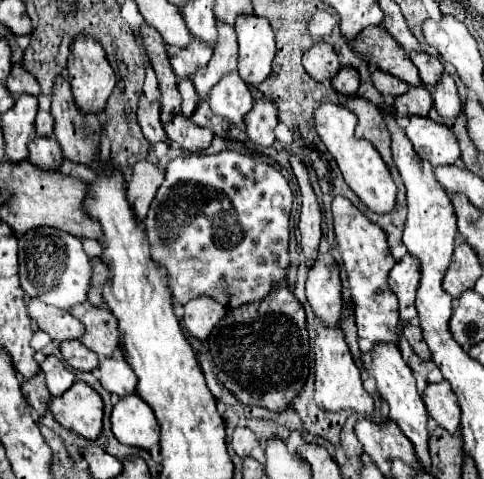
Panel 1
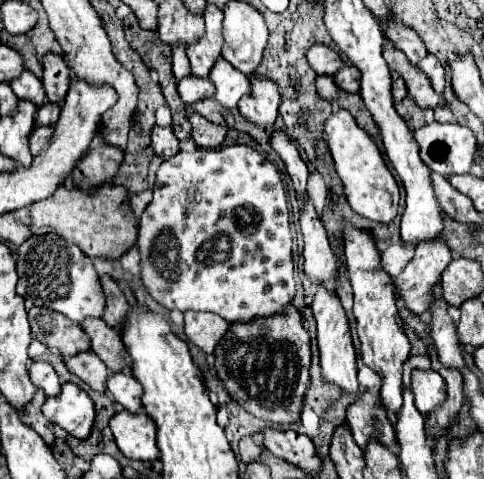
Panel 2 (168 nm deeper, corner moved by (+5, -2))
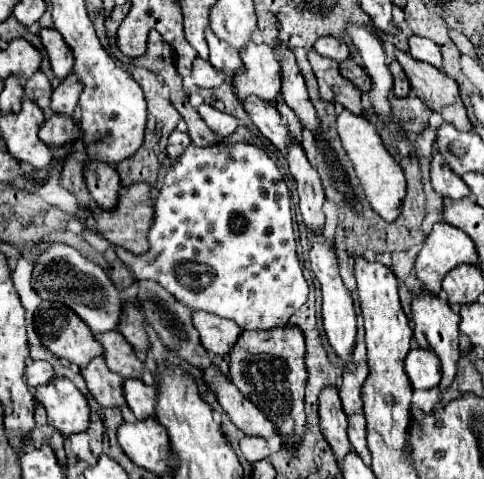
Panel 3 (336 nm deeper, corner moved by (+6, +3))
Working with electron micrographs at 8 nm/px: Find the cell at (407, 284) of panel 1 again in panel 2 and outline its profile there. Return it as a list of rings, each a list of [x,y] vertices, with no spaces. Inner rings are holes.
[[[442,241],[420,243],[416,245],[412,261],[404,267],[404,271],[396,277],[396,297],[404,301],[404,305],[416,313],[428,313],[430,289],[438,283],[440,273],[450,263],[450,249]]]

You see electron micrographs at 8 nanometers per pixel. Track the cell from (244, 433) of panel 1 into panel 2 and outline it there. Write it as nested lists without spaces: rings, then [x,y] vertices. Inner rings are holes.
[[[248,435],[240,439],[238,447],[240,447],[240,457],[242,457],[244,463],[252,463],[252,461],[256,461],[256,459],[260,457],[260,453],[262,453],[262,449],[260,449],[260,447],[254,443],[254,439],[248,437]]]

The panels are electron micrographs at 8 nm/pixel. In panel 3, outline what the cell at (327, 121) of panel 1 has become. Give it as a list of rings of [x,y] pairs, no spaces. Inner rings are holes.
[[[343,110],[337,118],[337,132],[339,138],[343,142],[343,148],[347,152],[347,156],[353,162],[355,174],[367,194],[367,200],[371,204],[371,208],[385,220],[385,222],[395,222],[401,216],[401,202],[405,198],[405,174],[403,168],[399,166],[399,162],[389,154],[389,150],[385,148],[377,128],[373,122],[369,122],[365,116],[357,116],[349,110]]]

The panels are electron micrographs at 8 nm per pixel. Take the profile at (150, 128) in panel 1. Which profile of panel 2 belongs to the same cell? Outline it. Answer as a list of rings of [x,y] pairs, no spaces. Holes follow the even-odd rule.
[[[154,125],[152,129],[152,149],[156,155],[168,159],[178,153],[178,139],[174,137],[170,127],[158,127]]]

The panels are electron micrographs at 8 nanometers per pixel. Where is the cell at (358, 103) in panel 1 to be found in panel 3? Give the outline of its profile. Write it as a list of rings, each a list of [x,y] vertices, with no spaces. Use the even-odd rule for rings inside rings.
[[[309,50],[307,58],[317,76],[321,98],[327,102],[339,102],[343,108],[351,110],[353,114],[363,114],[361,92],[347,78],[341,76],[339,62],[333,62],[331,58],[317,54],[315,50]]]

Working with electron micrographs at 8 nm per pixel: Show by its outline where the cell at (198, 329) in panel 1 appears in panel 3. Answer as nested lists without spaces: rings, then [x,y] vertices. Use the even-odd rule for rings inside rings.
[[[193,312],[193,326],[201,334],[203,348],[217,356],[229,354],[239,334],[243,334],[243,330],[235,322],[229,322],[209,312]]]

